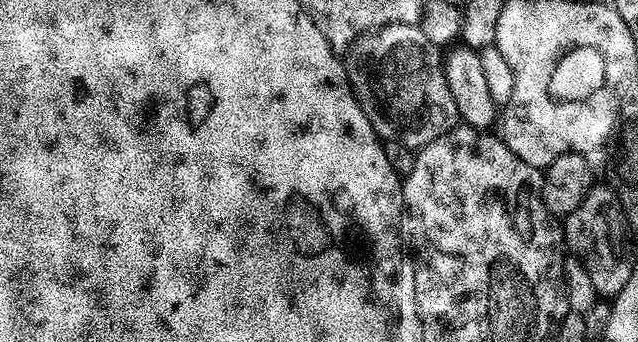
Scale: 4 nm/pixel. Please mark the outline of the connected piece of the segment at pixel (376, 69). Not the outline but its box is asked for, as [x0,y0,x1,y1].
[345,25,459,151]

